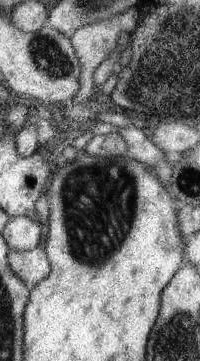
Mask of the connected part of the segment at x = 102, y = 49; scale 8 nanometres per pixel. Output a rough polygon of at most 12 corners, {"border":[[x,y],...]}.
{"border":[[85,24],[69,38],[80,63],[72,102],[94,95],[94,69],[115,48],[118,30]]}

